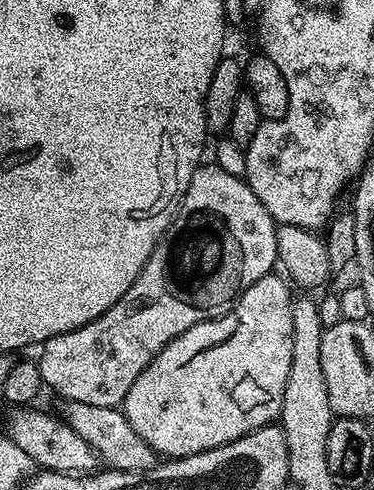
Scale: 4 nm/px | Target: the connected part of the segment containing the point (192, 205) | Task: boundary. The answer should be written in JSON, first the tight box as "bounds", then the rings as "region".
{"bounds":[36,163,278,407],"region":[[[217,163],[206,164],[199,164],[198,168],[195,169],[188,187],[180,195],[178,211],[174,214],[173,221],[171,221],[170,226],[163,233],[162,240],[154,246],[152,255],[147,259],[146,266],[142,268],[140,275],[132,283],[132,287],[128,287],[128,291],[124,291],[124,295],[120,295],[120,299],[116,303],[112,303],[112,307],[108,307],[108,311],[104,311],[96,319],[92,319],[92,323],[84,323],[84,327],[80,327],[76,331],[61,333],[52,339],[42,342],[40,346],[42,354],[37,354],[36,360],[40,367],[43,386],[49,392],[51,389],[52,392],[59,393],[59,398],[68,401],[92,403],[92,407],[121,406],[132,387],[132,383],[136,383],[140,371],[144,371],[144,367],[148,367],[148,363],[152,363],[154,356],[165,345],[172,343],[172,339],[176,339],[184,331],[188,331],[188,327],[192,327],[201,321],[211,321],[213,317],[220,317],[229,313],[234,302],[237,301],[238,296],[245,289],[252,287],[252,283],[269,277],[275,272],[278,265],[278,256],[276,255],[276,222],[270,218],[268,211],[264,211],[264,203],[260,203],[260,199],[256,199],[256,195],[250,190],[249,185],[246,184],[243,178],[236,175],[228,175],[228,171],[221,169]]]}

